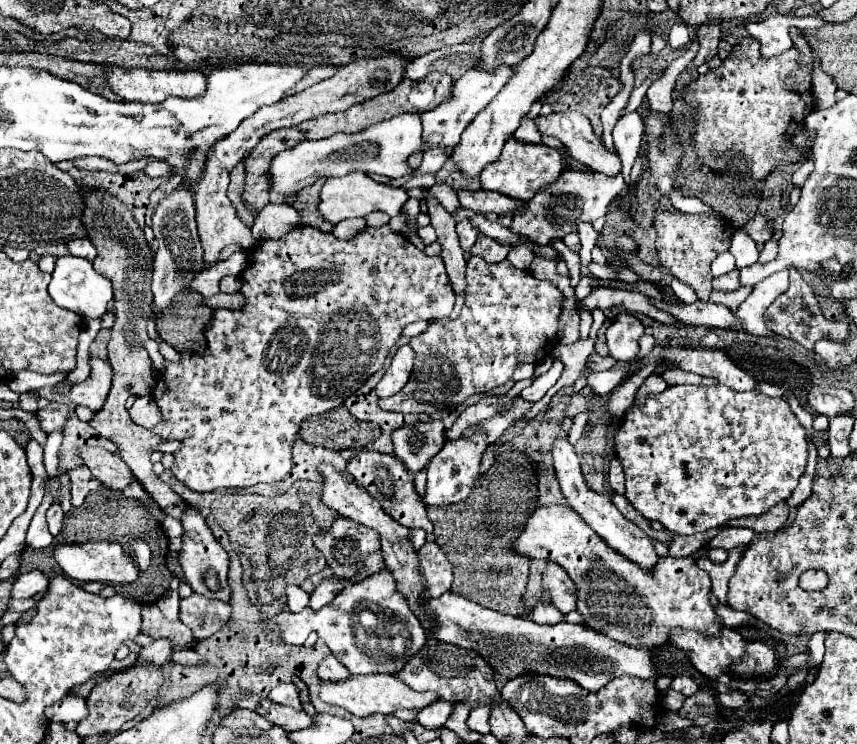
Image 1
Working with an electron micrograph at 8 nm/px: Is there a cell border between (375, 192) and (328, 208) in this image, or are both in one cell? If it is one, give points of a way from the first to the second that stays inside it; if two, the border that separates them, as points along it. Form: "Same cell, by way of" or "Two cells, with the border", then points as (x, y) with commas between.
Same cell, by way of (352, 203)

